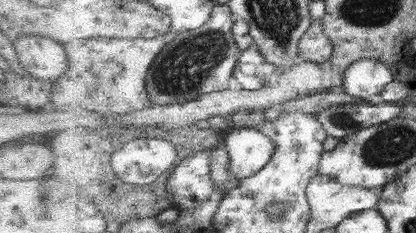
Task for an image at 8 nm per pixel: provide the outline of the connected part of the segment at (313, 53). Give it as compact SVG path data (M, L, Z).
M322 18L314 20L307 33L299 41L299 55L302 61L325 63L335 51L332 39L325 33Z

